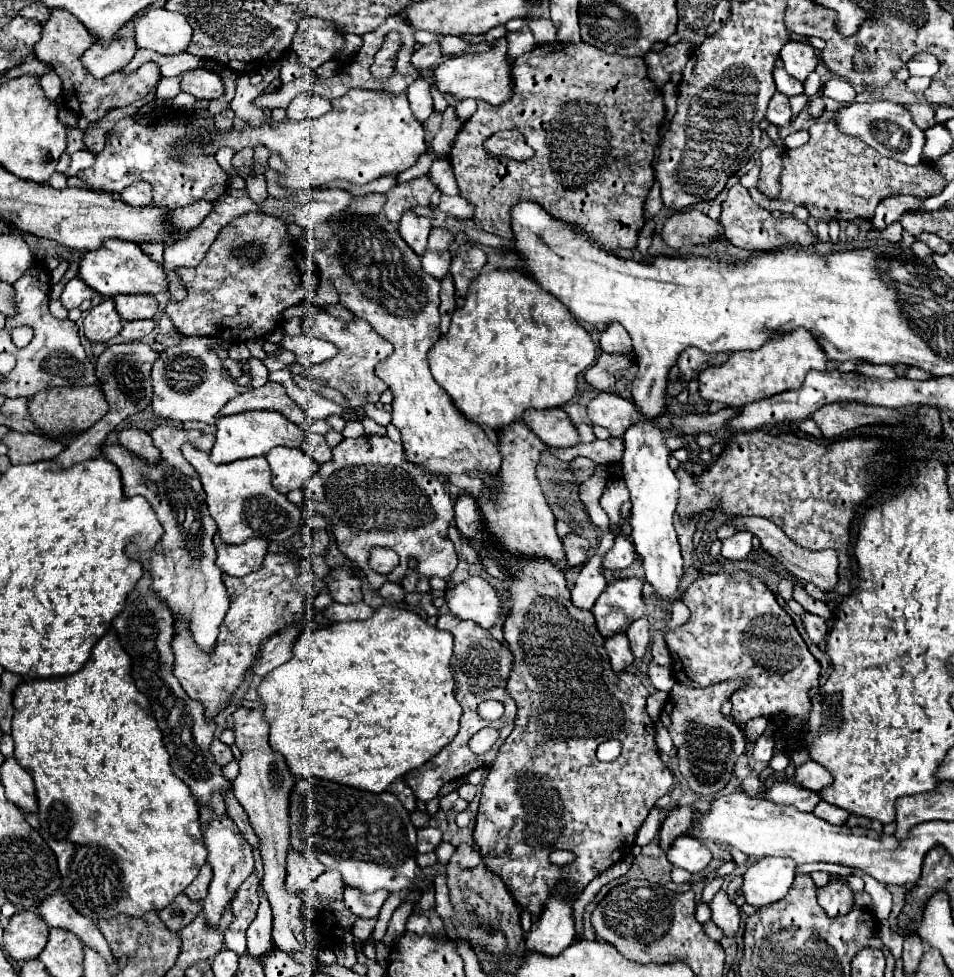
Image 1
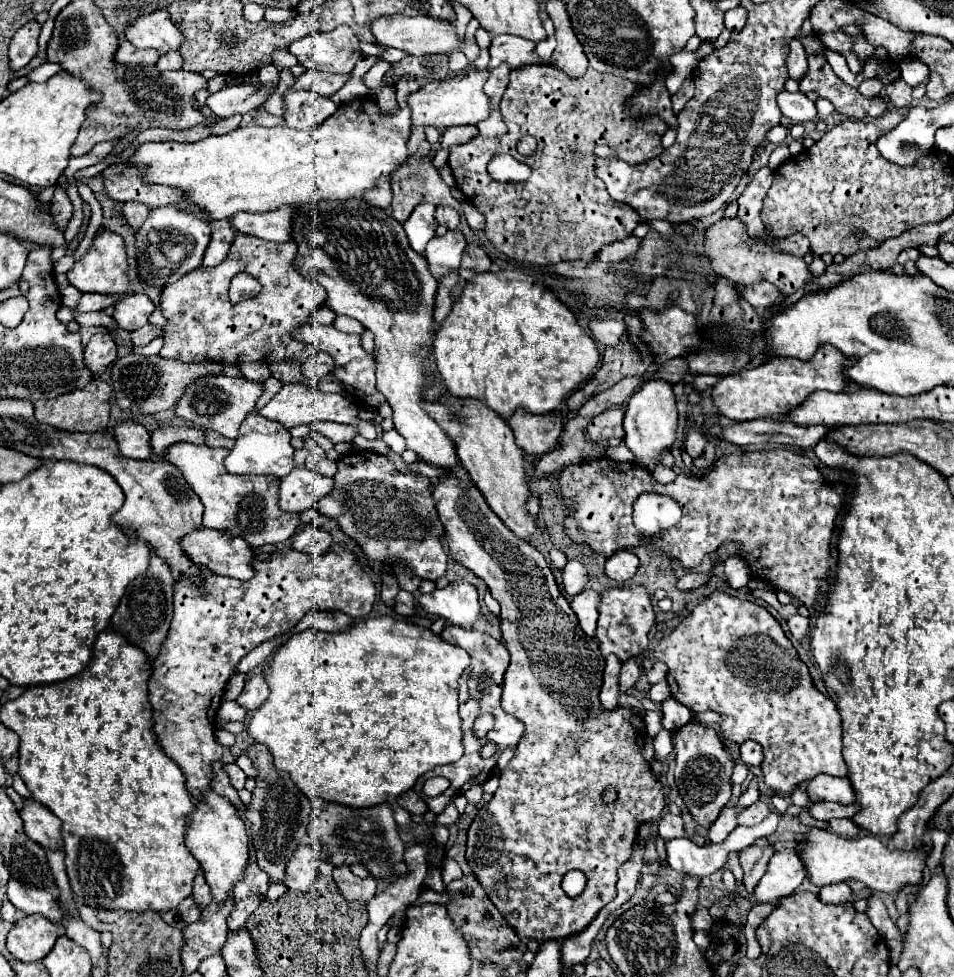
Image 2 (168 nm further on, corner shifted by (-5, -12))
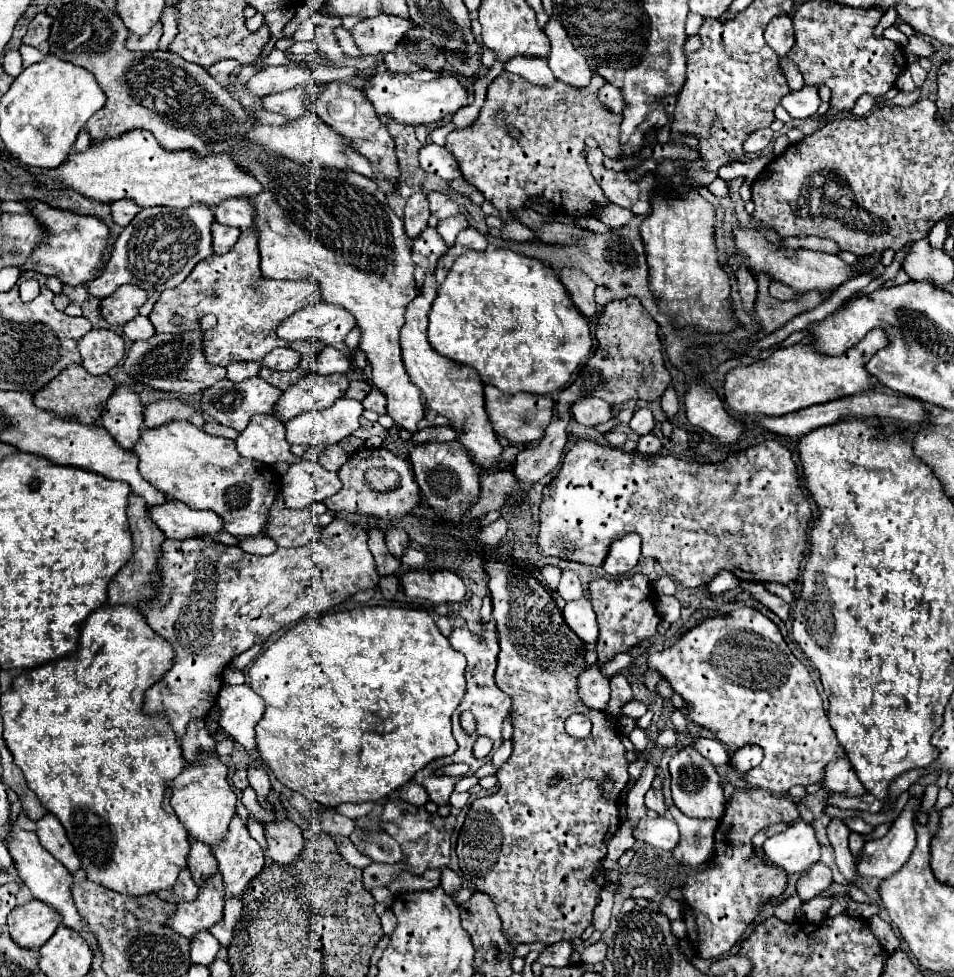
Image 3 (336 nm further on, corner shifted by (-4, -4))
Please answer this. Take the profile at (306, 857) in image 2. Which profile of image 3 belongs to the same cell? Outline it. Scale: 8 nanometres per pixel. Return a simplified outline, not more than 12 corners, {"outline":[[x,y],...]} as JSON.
{"outline":[[292,820],[264,824],[268,856],[294,864],[304,834]]}

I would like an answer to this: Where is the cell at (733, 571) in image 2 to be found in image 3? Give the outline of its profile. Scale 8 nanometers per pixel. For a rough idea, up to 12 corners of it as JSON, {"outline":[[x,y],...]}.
{"outline":[[730,570],[712,578],[708,592],[712,596],[734,590],[740,580]]}

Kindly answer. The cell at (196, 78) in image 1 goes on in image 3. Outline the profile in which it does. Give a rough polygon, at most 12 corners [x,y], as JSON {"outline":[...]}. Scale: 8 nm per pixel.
{"outline":[[306,64],[266,66],[246,84],[264,98],[312,82]]}

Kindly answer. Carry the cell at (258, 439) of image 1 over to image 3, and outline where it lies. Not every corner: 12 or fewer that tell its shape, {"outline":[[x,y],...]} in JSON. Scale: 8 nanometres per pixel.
{"outline":[[254,414],[236,448],[262,464],[298,462],[284,424]]}

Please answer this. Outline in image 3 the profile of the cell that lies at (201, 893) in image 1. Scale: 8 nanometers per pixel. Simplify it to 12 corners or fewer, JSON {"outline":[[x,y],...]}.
{"outline":[[190,840],[188,870],[198,888],[218,872],[206,844]]}

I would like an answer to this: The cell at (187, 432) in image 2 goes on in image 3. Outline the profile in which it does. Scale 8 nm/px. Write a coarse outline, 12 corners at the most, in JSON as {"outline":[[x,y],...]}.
{"outline":[[172,398],[152,402],[144,424],[152,430],[172,420],[198,428],[204,418],[192,406]]}

